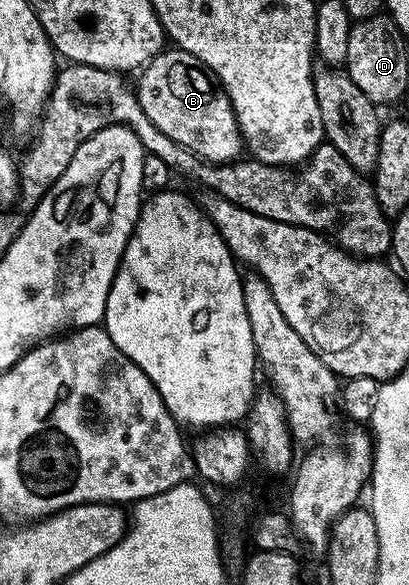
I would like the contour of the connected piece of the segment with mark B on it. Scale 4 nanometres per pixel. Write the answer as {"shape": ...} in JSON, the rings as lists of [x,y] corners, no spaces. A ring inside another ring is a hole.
{"shape":[[[166,47],[146,62],[140,76],[136,84],[140,107],[168,139],[191,149],[204,161],[239,160],[244,146],[234,108],[214,74],[200,63],[200,59],[183,49]]]}

